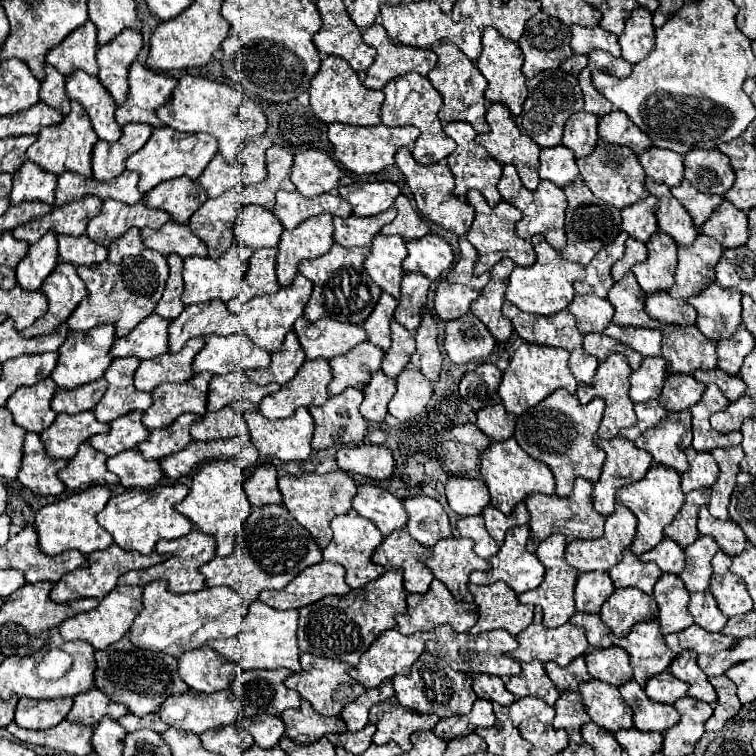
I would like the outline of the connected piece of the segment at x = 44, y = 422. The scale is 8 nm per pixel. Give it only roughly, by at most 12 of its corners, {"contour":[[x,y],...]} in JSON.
{"contour":[[51,378],[19,388],[7,408],[17,426],[41,434],[55,420]]}

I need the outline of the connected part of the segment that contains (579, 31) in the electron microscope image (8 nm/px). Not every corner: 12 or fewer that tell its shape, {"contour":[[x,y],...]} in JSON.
{"contour":[[571,26],[571,50],[621,56],[617,36],[601,26]]}

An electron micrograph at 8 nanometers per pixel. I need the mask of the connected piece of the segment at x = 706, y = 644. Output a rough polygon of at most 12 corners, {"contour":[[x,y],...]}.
{"contour":[[697,624],[667,634],[673,652],[717,654],[735,644],[733,636],[713,634]]}

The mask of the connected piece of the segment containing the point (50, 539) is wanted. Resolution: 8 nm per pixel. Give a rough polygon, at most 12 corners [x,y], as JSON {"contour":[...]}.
{"contour":[[91,486],[43,506],[41,550],[85,556],[113,540],[97,524],[111,490]]}

